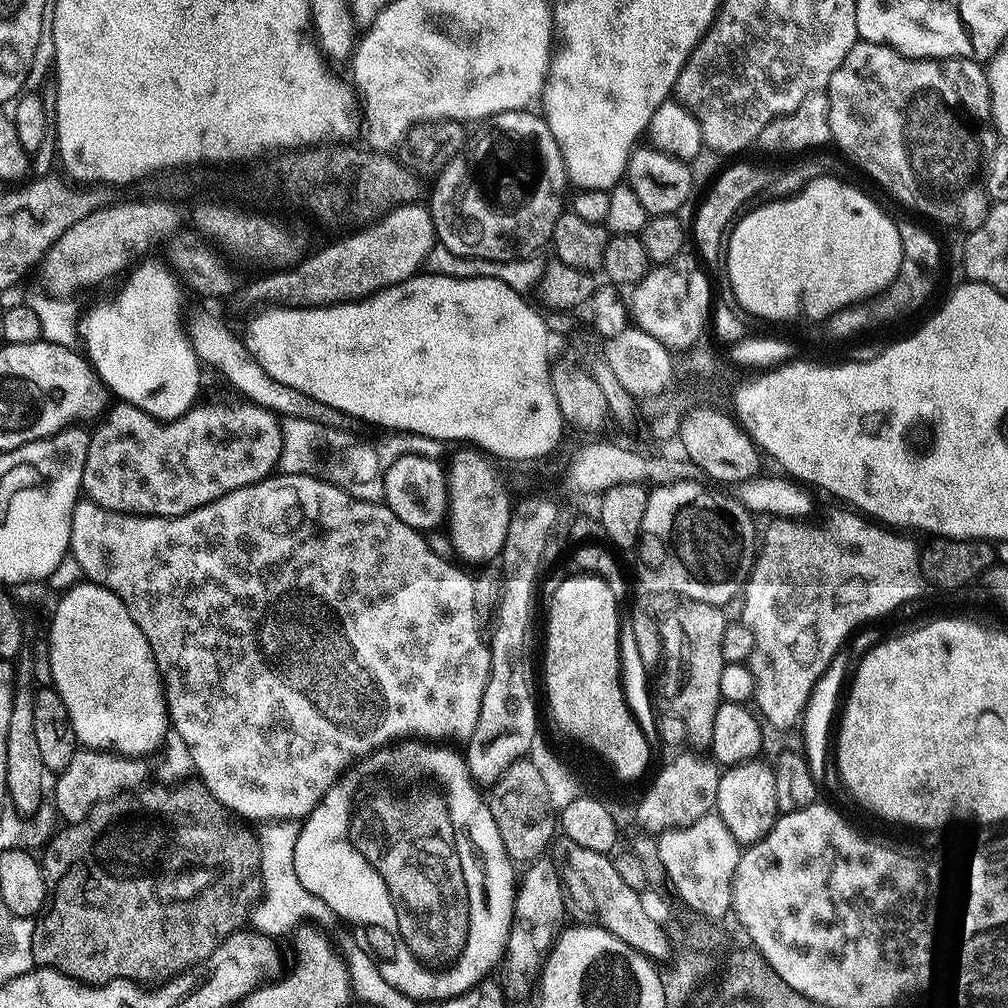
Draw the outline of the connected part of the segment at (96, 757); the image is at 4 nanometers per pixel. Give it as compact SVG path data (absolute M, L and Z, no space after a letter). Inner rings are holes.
M95 748L78 750L70 762L55 777L56 812L65 825L77 824L95 804L112 800L123 792L136 792L149 779L150 764L139 756L122 756L115 752L101 752ZM144 780L144 781L143 781Z

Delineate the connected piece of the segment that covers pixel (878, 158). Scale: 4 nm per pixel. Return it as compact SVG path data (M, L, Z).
M857 42L842 58L842 66L834 70L826 89L828 98L828 121L830 122L831 143L837 144L848 156L856 160L865 160L876 168L881 168L888 176L896 179L896 184L912 199L912 204L924 216L937 220L940 224L952 224L948 226L959 226L964 230L977 228L986 217L990 207L990 197L986 187L985 177L982 169L985 167L986 158L992 155L992 151L998 147L998 133L992 122L992 95L988 89L987 71L975 60L962 60L959 58L948 58L941 62L936 58L913 58L896 52L885 44L869 44Z

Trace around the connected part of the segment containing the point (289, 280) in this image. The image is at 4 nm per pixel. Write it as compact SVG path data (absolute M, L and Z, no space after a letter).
M418 202L397 205L383 216L374 223L357 229L356 233L342 238L310 256L305 255L296 264L286 269L274 270L260 275L262 277L252 281L245 288L242 294L243 300L248 304L266 302L265 305L268 306L320 308L328 307L331 304L354 302L390 285L400 284L402 281L408 280L409 277L419 271L428 251L433 249L436 239L431 216L427 207Z

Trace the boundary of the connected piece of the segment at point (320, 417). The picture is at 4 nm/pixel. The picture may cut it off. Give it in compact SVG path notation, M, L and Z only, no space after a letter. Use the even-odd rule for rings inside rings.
M196 312L192 316L192 321L187 321L186 335L188 342L192 346L192 352L201 365L213 368L220 376L225 376L238 391L241 392L243 399L249 403L256 404L262 409L266 409L280 418L292 418L308 420L319 429L342 430L344 432L356 432L362 428L362 422L348 416L344 411L327 406L326 403L302 394L302 390L294 390L294 386L285 386L283 382L278 382L278 378L270 378L258 366L255 355L250 351L249 345L244 344L219 320L216 316L211 316L208 312Z

